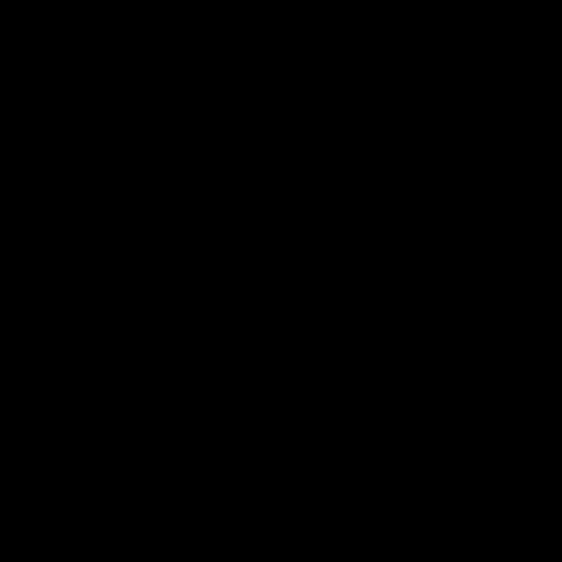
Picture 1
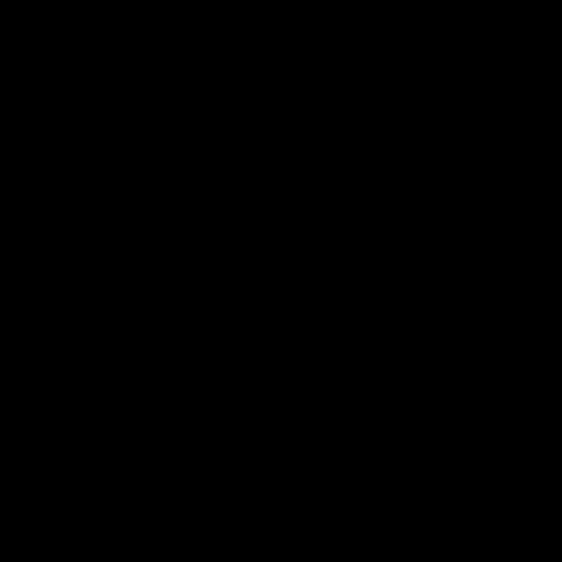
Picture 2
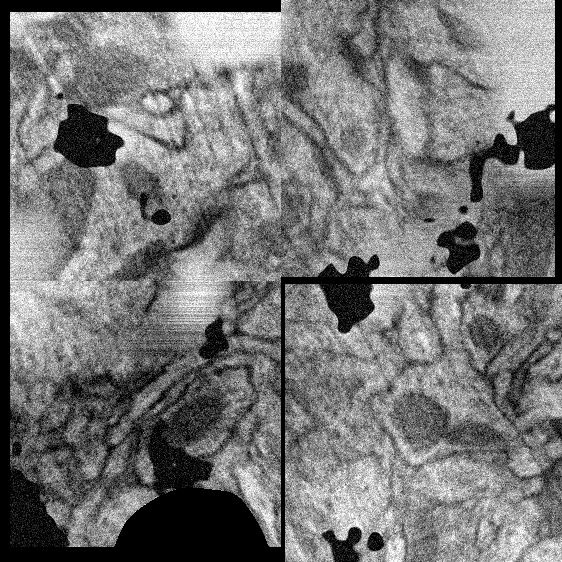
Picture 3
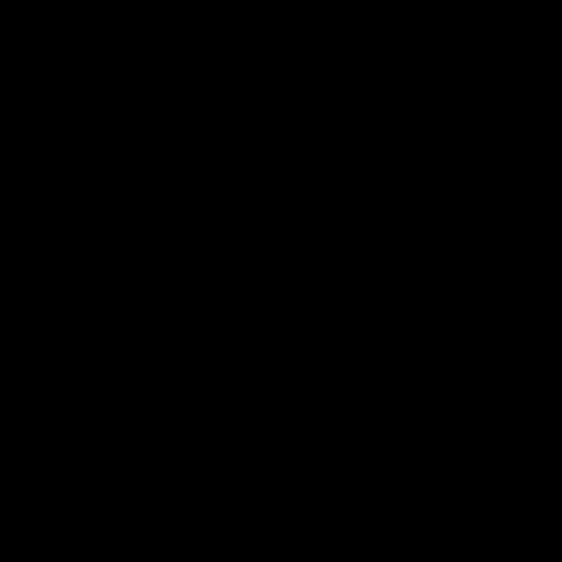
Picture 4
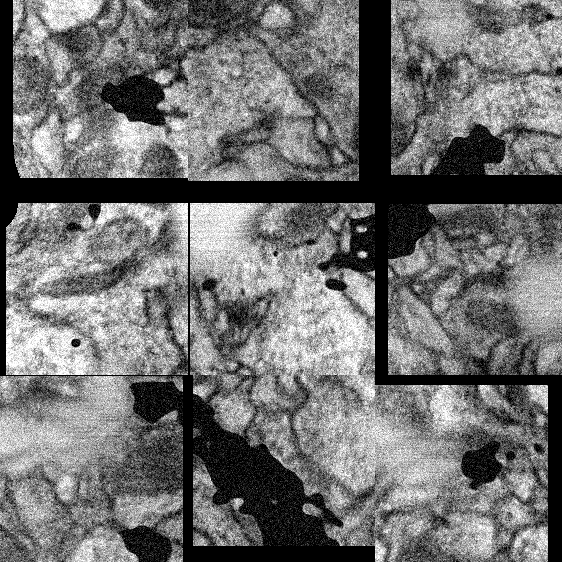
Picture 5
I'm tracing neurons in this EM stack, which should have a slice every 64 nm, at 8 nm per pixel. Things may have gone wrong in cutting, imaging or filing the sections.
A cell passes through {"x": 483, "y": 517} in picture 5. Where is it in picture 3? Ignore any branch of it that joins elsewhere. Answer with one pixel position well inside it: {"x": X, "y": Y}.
{"x": 500, "y": 510}

